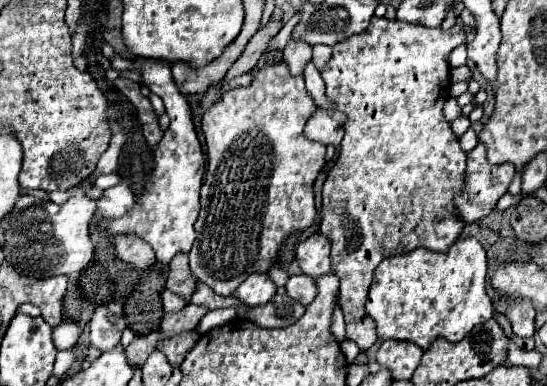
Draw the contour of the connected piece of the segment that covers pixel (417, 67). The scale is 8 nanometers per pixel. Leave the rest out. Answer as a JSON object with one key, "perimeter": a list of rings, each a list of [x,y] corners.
{"perimeter":[[[371,17],[369,27],[359,33],[359,35],[351,35],[347,37],[347,41],[341,41],[339,45],[333,47],[333,59],[321,69],[321,77],[325,81],[325,97],[329,101],[335,103],[335,109],[343,111],[347,115],[347,123],[345,123],[345,137],[339,145],[339,155],[337,161],[333,165],[333,169],[327,175],[327,181],[323,185],[323,221],[319,227],[319,233],[323,233],[323,237],[327,237],[331,241],[331,269],[335,273],[339,273],[341,279],[341,291],[339,291],[339,301],[341,301],[341,309],[345,315],[345,323],[347,323],[347,337],[351,341],[355,341],[361,351],[367,351],[375,341],[377,341],[377,333],[375,333],[375,321],[365,313],[365,301],[367,301],[367,293],[369,293],[369,285],[373,283],[373,273],[375,267],[391,255],[403,255],[409,253],[413,249],[419,247],[427,247],[431,251],[447,251],[451,247],[451,243],[455,243],[455,239],[459,237],[461,229],[463,229],[463,219],[457,213],[455,207],[455,197],[463,193],[465,189],[465,151],[459,147],[459,141],[455,137],[455,133],[451,131],[451,125],[445,121],[443,117],[443,103],[449,97],[449,63],[447,57],[449,53],[457,47],[467,43],[467,35],[463,31],[463,27],[459,23],[455,23],[451,29],[443,31],[441,27],[437,29],[427,29],[423,25],[411,25],[405,21],[389,21],[387,17]]]}

